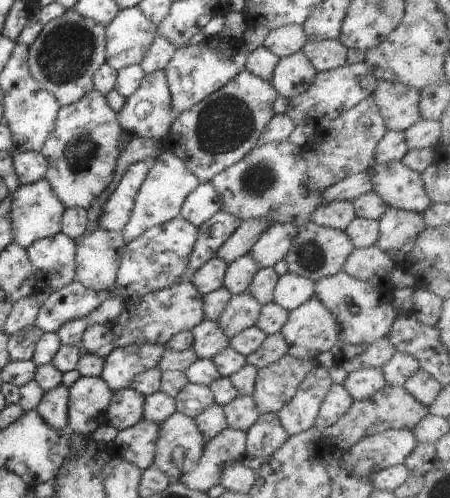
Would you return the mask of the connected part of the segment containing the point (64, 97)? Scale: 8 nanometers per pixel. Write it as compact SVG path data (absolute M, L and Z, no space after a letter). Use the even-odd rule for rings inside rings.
M72 9L65 10L60 18L48 22L42 28L28 50L30 76L38 80L40 86L52 94L61 107L74 104L94 90L93 76L106 63L105 27Z

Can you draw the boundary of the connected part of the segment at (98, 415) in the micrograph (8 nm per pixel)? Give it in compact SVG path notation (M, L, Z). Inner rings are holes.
M80 377L69 388L68 427L74 434L90 437L100 426L113 392L100 377Z

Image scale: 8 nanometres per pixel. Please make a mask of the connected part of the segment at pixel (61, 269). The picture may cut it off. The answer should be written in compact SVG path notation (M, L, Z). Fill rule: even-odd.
M60 232L52 238L36 240L26 248L30 262L36 271L42 272L48 282L46 288L60 290L75 280L75 242Z

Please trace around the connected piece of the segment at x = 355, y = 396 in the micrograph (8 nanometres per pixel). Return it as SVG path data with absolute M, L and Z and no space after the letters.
M361 368L356 372L349 372L343 385L352 400L359 401L372 396L387 384L381 368Z

